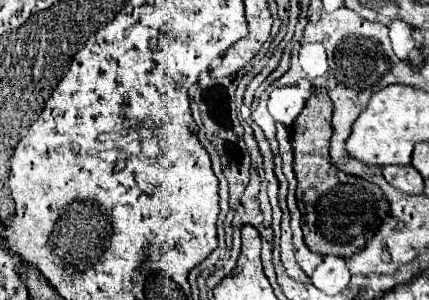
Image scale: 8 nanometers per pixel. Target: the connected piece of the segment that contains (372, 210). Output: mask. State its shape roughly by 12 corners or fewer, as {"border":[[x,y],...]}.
{"border":[[332,99],[294,121],[308,249],[360,253],[388,217],[382,189],[330,161]]}

